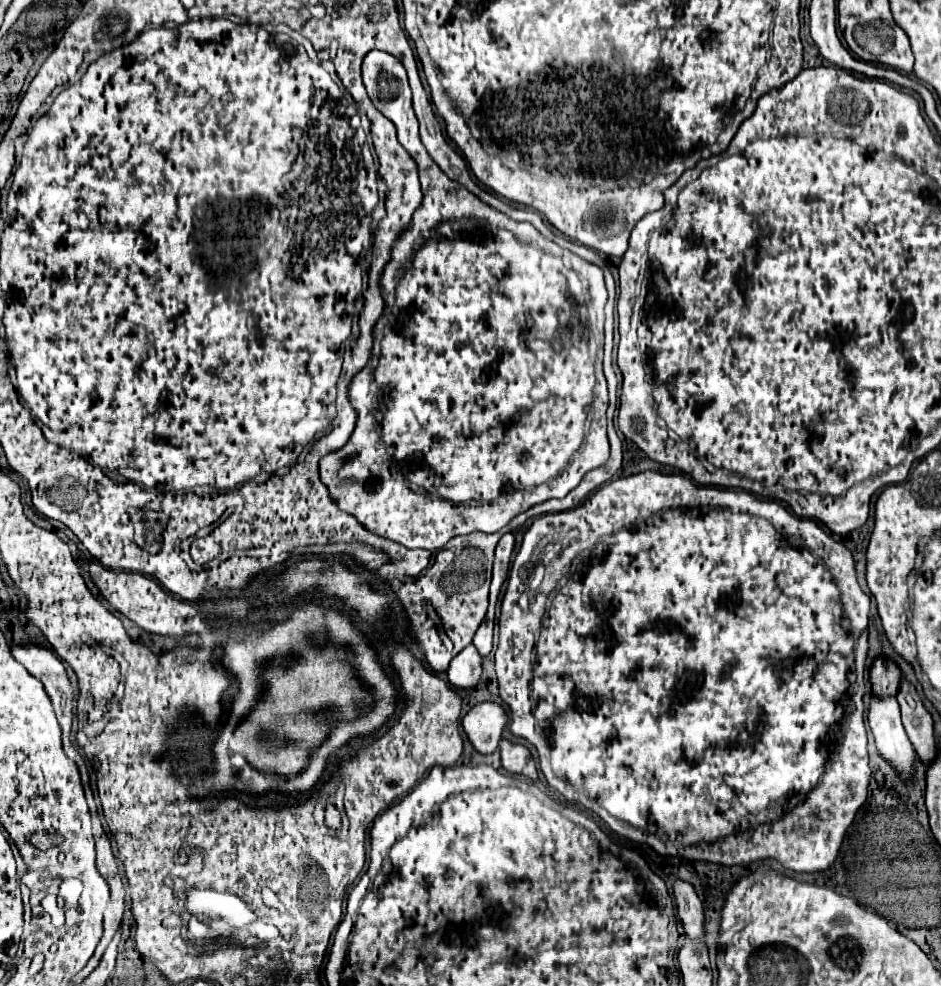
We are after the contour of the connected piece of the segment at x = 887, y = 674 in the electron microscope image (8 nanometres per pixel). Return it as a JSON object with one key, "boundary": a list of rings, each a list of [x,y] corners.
{"boundary":[[[878,657],[870,669],[870,683],[872,683],[872,695],[874,697],[890,697],[898,693],[900,685],[900,669],[886,661],[884,657]]]}

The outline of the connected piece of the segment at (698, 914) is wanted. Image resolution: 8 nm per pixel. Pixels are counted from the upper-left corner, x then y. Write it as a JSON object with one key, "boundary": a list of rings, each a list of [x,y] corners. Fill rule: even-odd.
{"boundary":[[[676,879],[674,895],[676,895],[678,915],[684,925],[686,935],[690,939],[702,939],[704,937],[704,909],[702,909],[702,901],[698,899],[694,887],[686,881]]]}

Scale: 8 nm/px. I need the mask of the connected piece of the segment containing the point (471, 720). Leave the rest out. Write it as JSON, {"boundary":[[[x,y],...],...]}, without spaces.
{"boundary":[[[492,701],[474,705],[462,719],[464,731],[478,753],[496,751],[506,723],[508,723],[508,717],[504,709]]]}

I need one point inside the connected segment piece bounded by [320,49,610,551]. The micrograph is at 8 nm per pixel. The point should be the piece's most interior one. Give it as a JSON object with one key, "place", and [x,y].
{"place":[490,370]}

